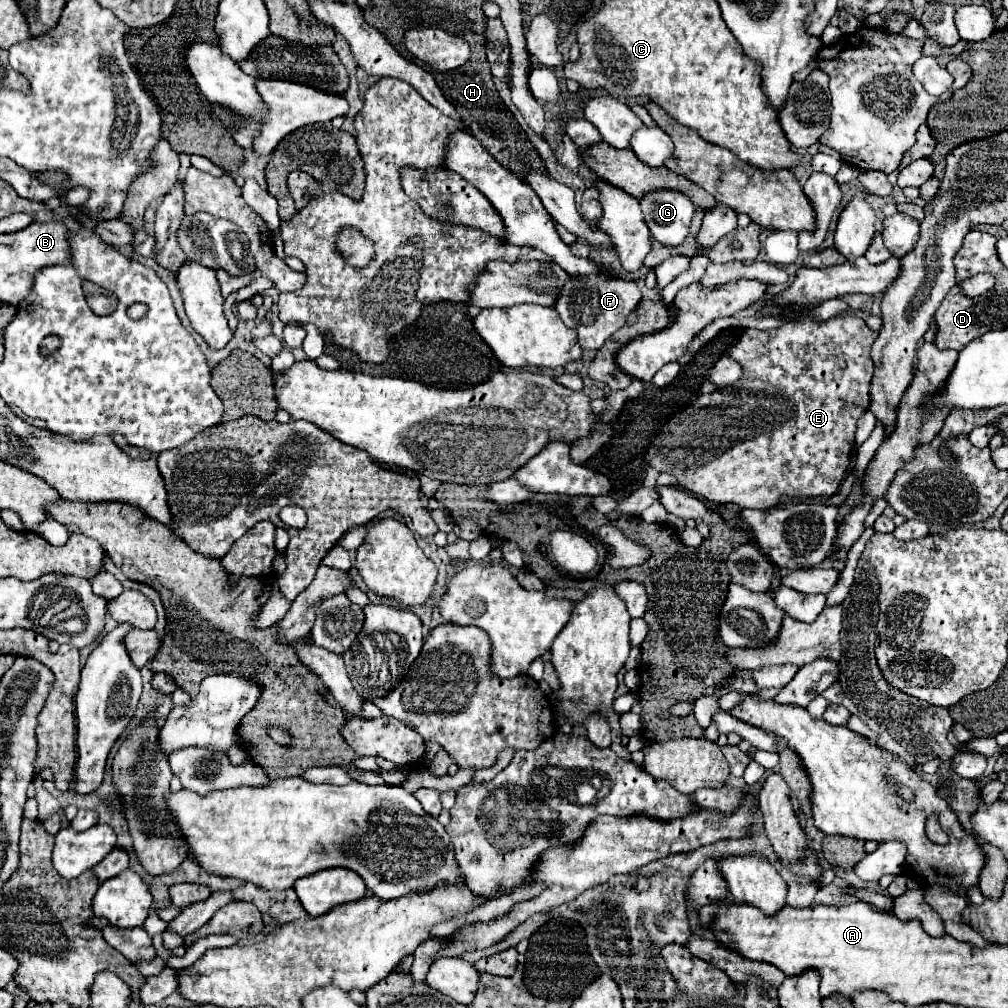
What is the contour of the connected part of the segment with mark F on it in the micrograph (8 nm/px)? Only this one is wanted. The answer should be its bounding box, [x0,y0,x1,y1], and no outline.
[554,274,642,350]

